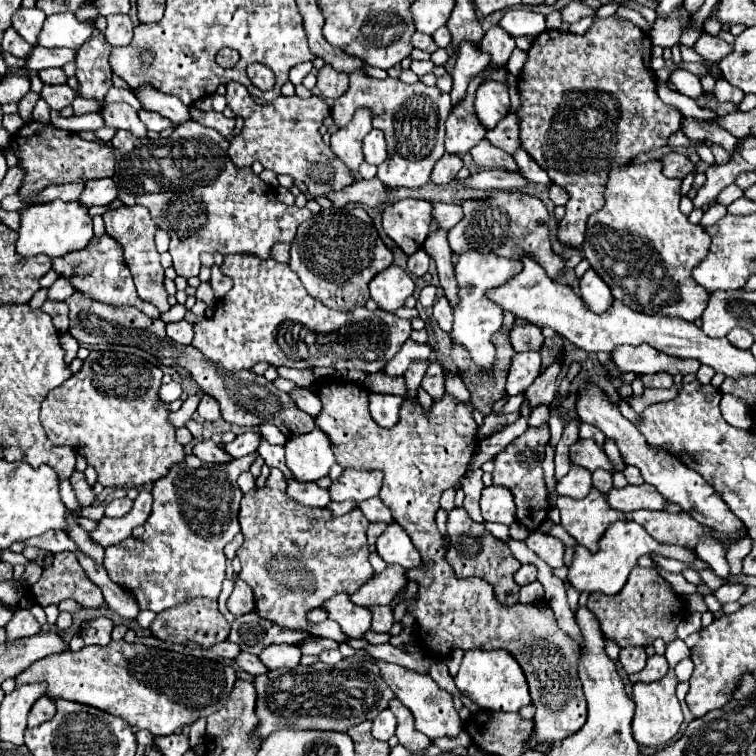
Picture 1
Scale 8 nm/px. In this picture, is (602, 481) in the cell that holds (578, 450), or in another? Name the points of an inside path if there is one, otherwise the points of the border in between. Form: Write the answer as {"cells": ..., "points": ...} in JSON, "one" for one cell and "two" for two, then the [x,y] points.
{"cells":"two","points":[[591,473],[599,469],[607,470],[608,472],[613,473]]}

